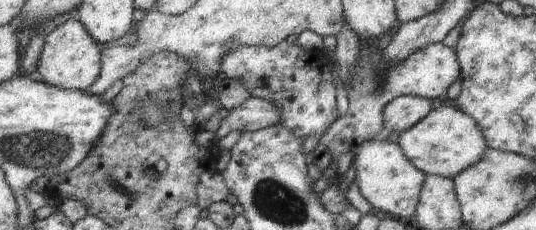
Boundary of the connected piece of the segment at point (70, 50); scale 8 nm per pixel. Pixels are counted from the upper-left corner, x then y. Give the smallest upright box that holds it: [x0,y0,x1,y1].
[38,17,102,92]

